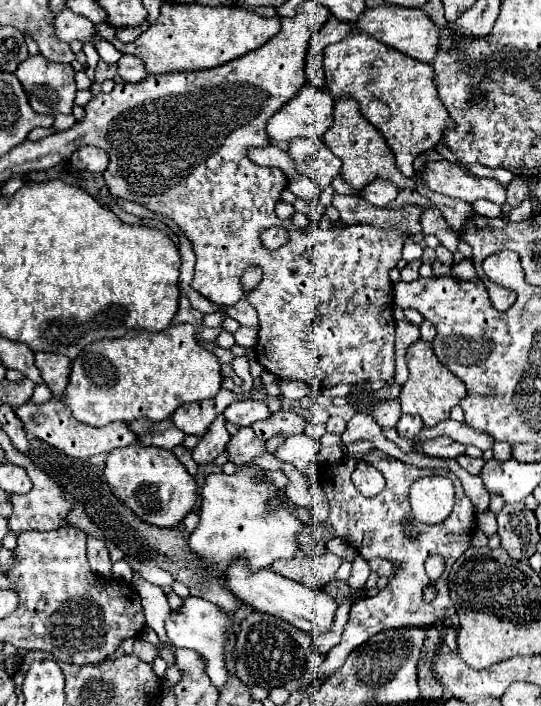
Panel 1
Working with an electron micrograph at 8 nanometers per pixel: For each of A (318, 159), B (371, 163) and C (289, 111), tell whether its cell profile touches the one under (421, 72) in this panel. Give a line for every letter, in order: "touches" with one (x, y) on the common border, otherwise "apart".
A: apart
B: touches (380, 132)
C: touches (329, 93)

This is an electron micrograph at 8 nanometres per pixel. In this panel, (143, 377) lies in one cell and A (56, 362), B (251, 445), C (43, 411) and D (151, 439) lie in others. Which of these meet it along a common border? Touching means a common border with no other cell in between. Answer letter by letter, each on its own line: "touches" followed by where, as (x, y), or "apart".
A: touches (67, 379)
B: apart
C: touches (86, 423)
D: touches (150, 419)

